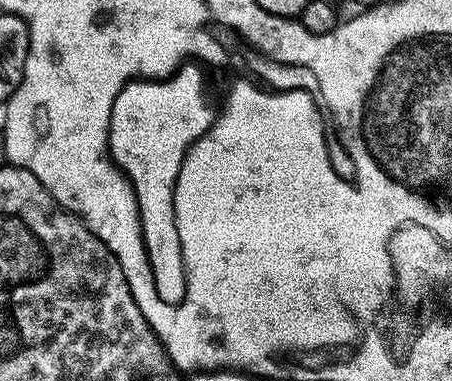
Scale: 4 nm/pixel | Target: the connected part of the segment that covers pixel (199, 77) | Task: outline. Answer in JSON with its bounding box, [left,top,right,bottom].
[105,56,231,297]

